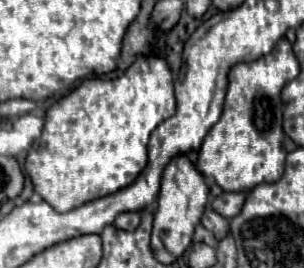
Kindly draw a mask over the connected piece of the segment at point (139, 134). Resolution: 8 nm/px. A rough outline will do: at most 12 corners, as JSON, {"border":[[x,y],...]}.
{"border":[[139,56],[45,112],[25,158],[57,212],[127,188],[173,114]]}

